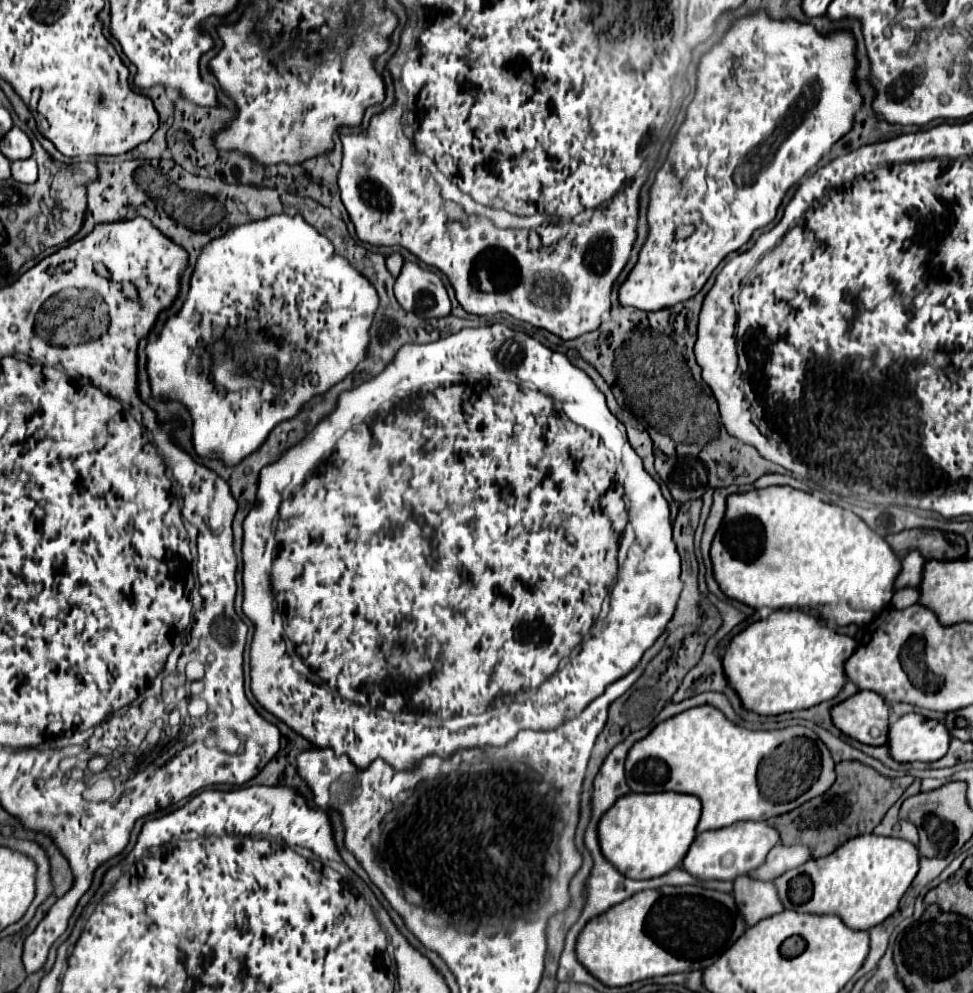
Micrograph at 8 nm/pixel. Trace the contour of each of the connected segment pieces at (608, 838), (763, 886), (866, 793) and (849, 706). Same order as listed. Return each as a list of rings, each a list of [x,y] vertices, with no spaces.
[[[628,793],[620,797],[614,807],[600,819],[600,845],[604,847],[604,855],[628,875],[628,879],[654,879],[666,875],[668,871],[682,865],[684,855],[696,839],[696,827],[702,815],[702,803],[694,795],[684,793]]]
[[[742,875],[734,881],[734,895],[736,903],[740,903],[740,913],[748,919],[748,927],[784,911],[774,881],[760,881],[750,875]]]
[[[842,761],[836,765],[838,779],[832,785],[832,791],[812,799],[812,803],[804,803],[804,807],[784,813],[780,817],[772,817],[772,823],[782,837],[784,845],[804,843],[812,847],[812,857],[824,857],[832,853],[836,847],[846,843],[848,839],[864,833],[872,833],[874,827],[882,821],[886,811],[900,799],[906,787],[914,781],[912,775],[906,777],[884,777],[874,767],[868,767],[860,761]]]
[[[858,691],[832,709],[834,725],[852,739],[866,745],[886,745],[890,729],[890,703],[878,693]]]

